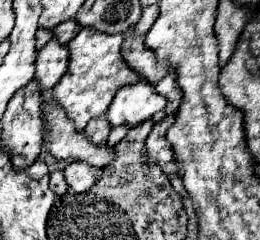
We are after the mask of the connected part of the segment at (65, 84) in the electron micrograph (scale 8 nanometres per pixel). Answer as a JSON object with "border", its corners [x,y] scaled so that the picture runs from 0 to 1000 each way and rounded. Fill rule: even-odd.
{"border":[[[319,117],[265,183],[265,275],[250,317],[196,375],[196,417],[227,433],[258,492],[281,500],[288,542],[319,542],[350,492],[381,492],[412,467],[442,383],[488,350],[535,333],[535,308],[465,242],[473,142],[404,142],[365,117]]]}

